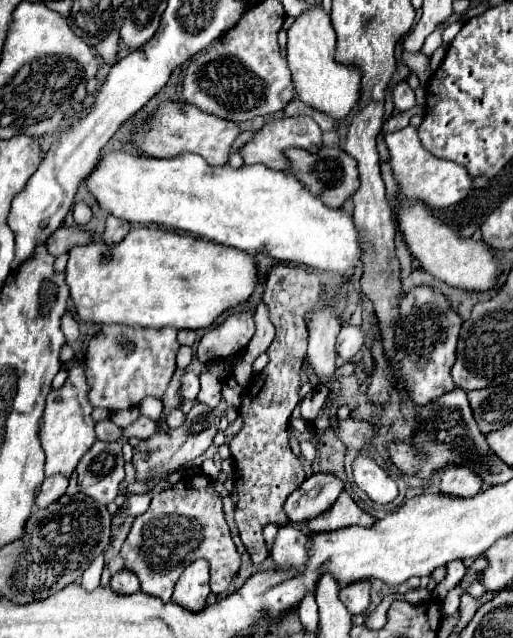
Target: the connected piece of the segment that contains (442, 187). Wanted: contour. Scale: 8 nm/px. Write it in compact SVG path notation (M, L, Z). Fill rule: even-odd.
M413 126L387 134L385 142L391 156L389 164L391 164L393 178L407 200L421 200L429 208L447 208L447 206L453 206L455 202L461 202L467 196L467 192L471 192L473 178L467 174L467 170L463 170L463 166L451 160L431 158L431 154L423 150L417 138L417 130Z

